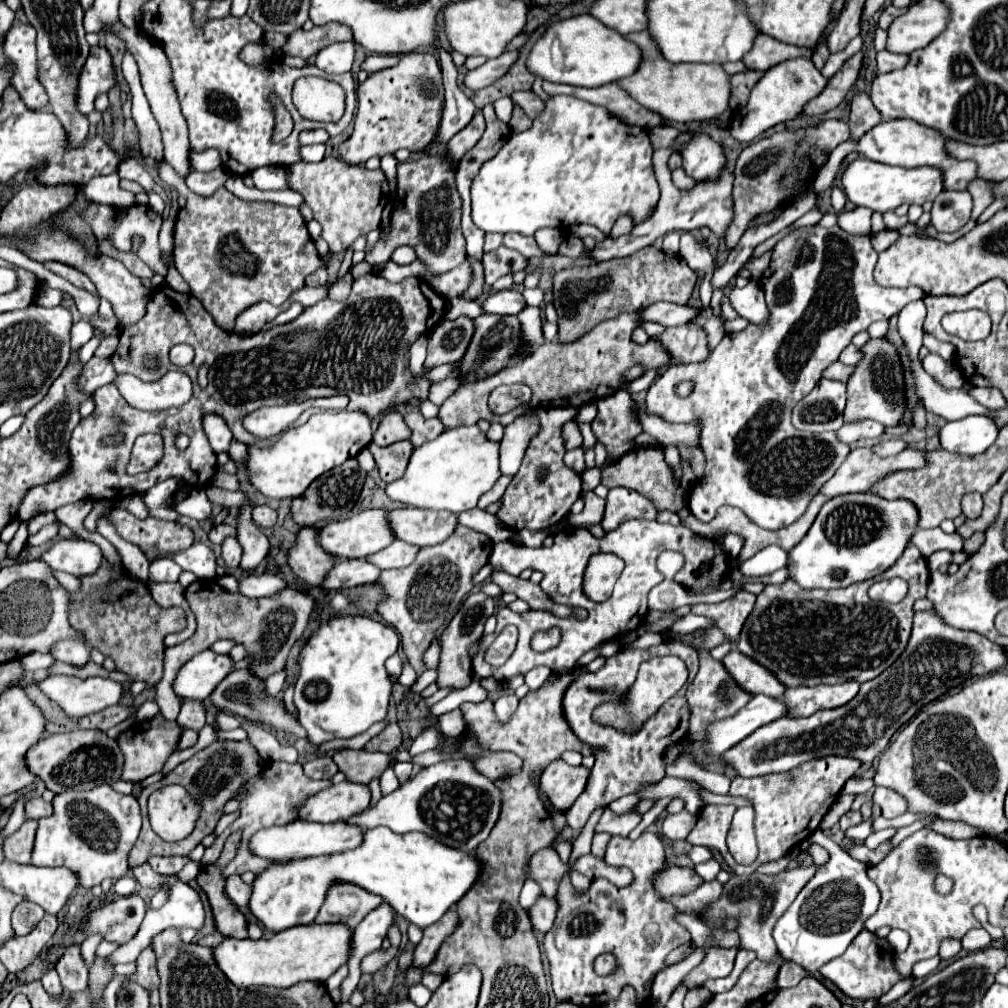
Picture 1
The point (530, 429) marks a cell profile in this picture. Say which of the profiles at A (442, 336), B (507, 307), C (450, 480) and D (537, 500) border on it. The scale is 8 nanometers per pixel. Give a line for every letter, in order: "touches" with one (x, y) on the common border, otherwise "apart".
A: apart
B: apart
C: touches (499, 459)
D: touches (530, 441)

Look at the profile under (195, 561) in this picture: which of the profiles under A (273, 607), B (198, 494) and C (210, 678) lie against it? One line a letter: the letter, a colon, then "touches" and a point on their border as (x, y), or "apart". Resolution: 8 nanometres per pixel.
A: touches (206, 579)
B: apart
C: apart

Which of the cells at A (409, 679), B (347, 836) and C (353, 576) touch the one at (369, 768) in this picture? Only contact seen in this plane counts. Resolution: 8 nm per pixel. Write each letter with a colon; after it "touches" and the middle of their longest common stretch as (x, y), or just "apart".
A: apart
B: apart
C: apart

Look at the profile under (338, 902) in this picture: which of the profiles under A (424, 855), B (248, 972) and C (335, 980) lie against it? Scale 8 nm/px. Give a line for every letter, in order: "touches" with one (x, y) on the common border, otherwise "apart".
A: touches (346, 882)
B: touches (334, 922)
C: apart

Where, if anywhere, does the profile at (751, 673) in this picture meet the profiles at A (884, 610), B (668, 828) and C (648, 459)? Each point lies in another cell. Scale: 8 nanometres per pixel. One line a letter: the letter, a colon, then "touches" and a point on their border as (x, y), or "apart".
A: touches (762, 666)
B: apart
C: apart

